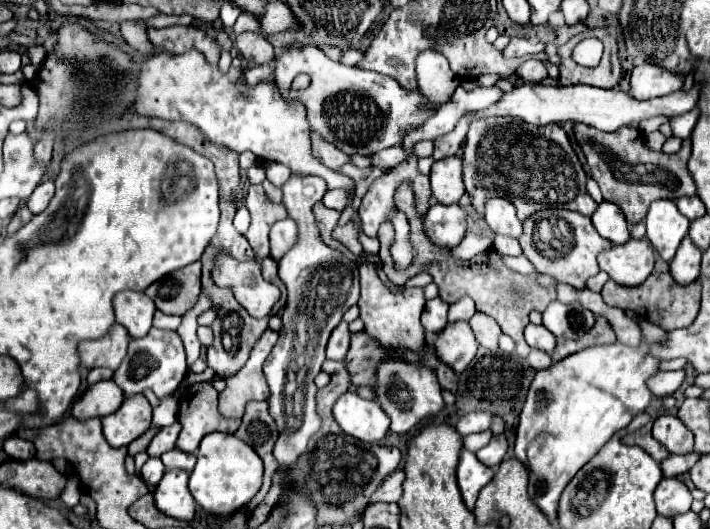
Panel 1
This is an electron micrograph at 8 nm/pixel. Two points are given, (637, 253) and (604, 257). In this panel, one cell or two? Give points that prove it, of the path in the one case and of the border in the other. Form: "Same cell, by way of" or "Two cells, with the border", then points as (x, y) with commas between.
Same cell, by way of (614, 260), (606, 255)

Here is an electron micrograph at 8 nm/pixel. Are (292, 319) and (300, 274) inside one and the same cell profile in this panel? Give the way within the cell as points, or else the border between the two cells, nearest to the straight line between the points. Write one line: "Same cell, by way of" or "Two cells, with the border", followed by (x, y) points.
Same cell, by way of (296, 297)

